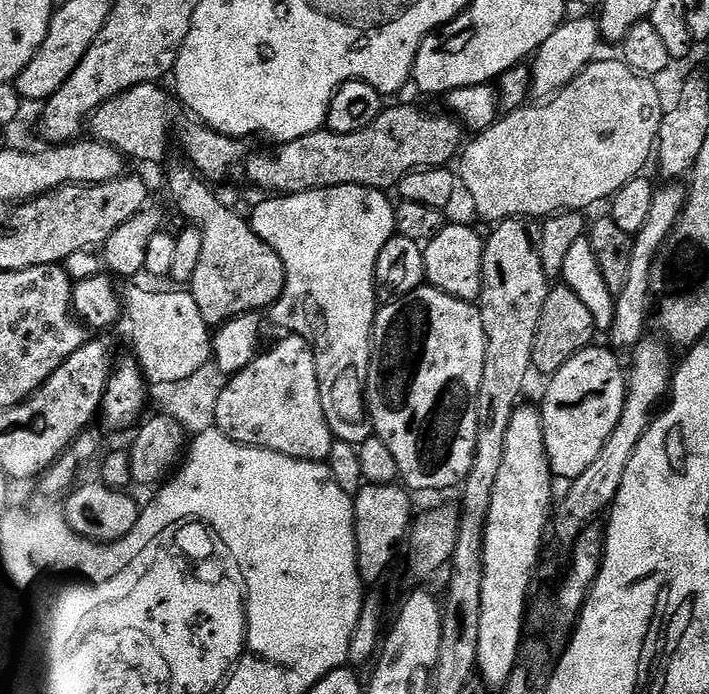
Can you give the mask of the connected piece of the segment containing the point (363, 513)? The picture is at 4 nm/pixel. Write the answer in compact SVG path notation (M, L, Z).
M365 483L364 487L355 493L352 505L354 506L358 568L365 585L372 586L372 584L378 583L387 574L388 567L391 566L392 559L396 556L396 551L399 548L401 551L414 523L411 498L413 499L399 483Z

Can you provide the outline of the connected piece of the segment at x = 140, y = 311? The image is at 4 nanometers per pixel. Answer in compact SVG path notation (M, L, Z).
M132 286L122 294L136 350L134 356L145 379L152 384L186 380L213 357L212 330L202 316L198 302L195 302L191 291L173 289L145 290L142 286Z

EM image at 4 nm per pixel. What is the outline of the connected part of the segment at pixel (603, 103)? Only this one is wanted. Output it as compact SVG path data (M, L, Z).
M597 58L591 64L586 65L582 74L578 74L578 78L574 78L574 82L570 82L555 96L545 99L543 102L529 103L527 106L519 108L517 112L501 115L494 126L490 126L485 132L473 135L463 145L462 155L458 160L458 165L460 164L458 180L463 191L464 188L468 191L468 196L472 199L477 214L484 220L492 220L491 222L533 218L532 216L547 218L565 210L585 210L584 208L598 203L599 200L607 201L615 192L622 190L622 186L626 186L626 182L630 182L635 176L641 175L645 171L644 167L647 166L648 160L650 164L654 156L658 130L666 111L666 104L660 101L660 92L652 84L655 83L649 77L639 76L631 66L624 63L623 59L603 60L603 58Z

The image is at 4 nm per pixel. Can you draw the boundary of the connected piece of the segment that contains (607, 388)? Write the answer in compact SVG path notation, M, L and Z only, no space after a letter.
M611 347L583 348L562 370L547 381L544 404L539 405L544 423L544 445L553 477L571 482L594 462L594 457L606 446L606 438L622 418L622 406L628 393L625 365L620 365Z

